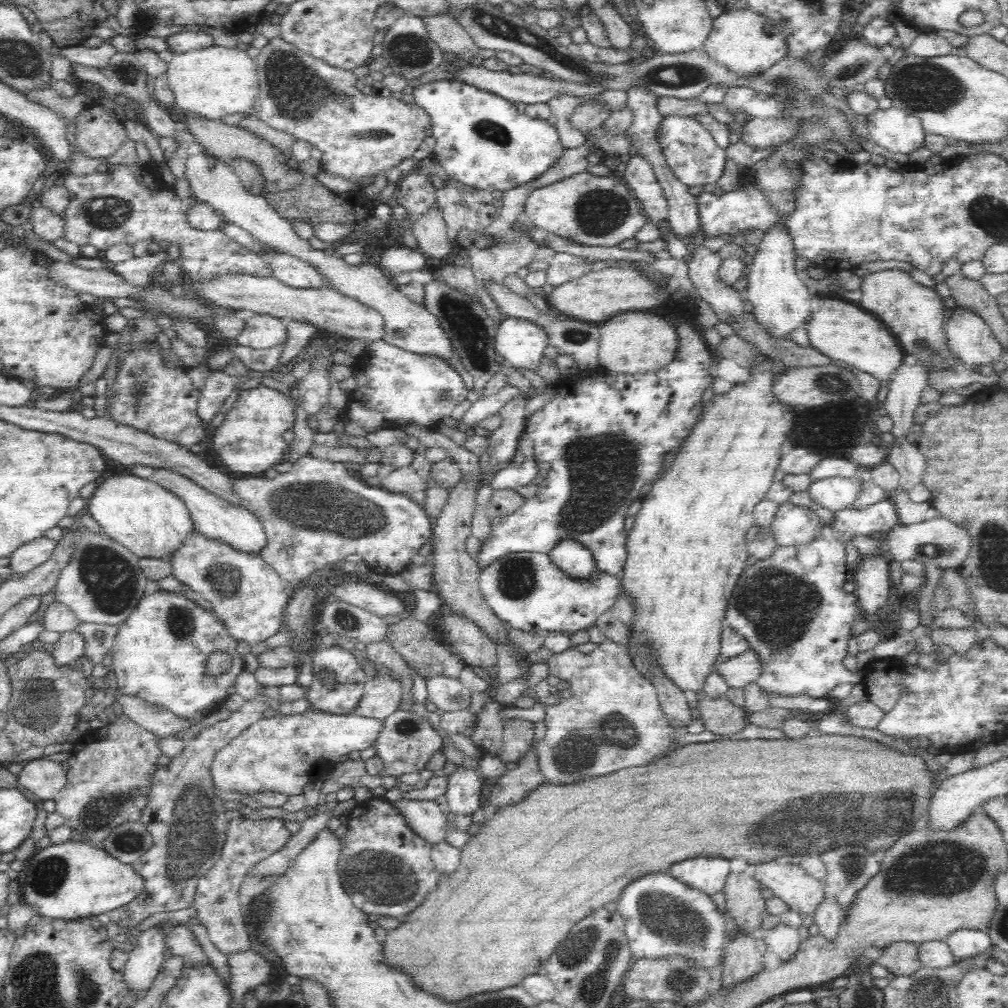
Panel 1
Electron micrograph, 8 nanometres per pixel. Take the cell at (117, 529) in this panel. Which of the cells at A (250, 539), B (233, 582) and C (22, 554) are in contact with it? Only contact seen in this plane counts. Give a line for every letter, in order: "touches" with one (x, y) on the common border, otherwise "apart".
A: touches (174, 494)
B: touches (183, 544)
C: apart

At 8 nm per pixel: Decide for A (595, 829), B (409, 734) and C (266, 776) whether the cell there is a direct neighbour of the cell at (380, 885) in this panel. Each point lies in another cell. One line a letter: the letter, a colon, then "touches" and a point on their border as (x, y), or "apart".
A: touches (421, 903)
B: apart
C: apart

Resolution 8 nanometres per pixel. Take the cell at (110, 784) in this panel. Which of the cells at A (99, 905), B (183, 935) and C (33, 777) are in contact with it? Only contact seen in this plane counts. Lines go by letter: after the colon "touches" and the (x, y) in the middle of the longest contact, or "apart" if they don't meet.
A: touches (90, 842)
B: apart
C: touches (63, 785)

